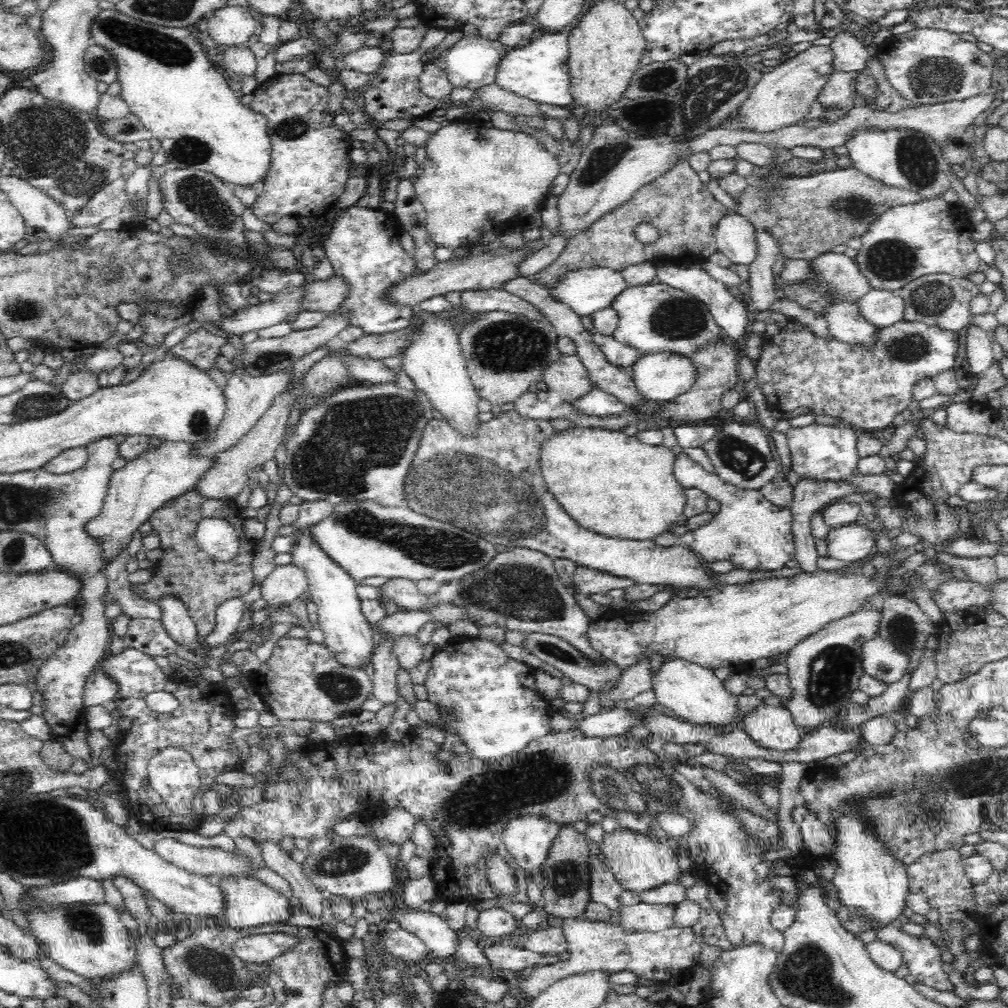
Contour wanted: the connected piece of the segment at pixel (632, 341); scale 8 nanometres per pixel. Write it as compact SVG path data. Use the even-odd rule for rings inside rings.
M664 283L628 287L611 306L619 318L613 337L629 348L636 349L641 355L671 352L688 357L708 341L722 338L721 328L704 303Z

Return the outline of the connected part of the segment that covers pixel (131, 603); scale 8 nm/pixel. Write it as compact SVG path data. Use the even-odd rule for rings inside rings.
M128 550L116 558L106 569L107 589L101 598L107 607L108 604L115 602L121 612L126 616L133 618L161 618L161 608L154 602L142 598L132 590L132 584L128 582L128 573L126 566L130 559Z

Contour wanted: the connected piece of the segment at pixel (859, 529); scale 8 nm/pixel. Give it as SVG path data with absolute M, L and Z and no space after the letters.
M850 523L828 532L828 557L845 563L853 563L866 558L876 549L877 536L867 526Z

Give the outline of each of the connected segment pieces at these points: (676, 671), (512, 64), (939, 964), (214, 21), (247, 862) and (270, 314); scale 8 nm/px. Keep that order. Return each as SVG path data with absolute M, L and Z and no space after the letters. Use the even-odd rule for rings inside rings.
M666 657L660 668L651 675L651 688L655 692L657 704L673 710L681 719L696 724L736 725L738 699L714 675L712 669L690 662L680 657Z
M549 32L534 37L527 46L510 48L502 56L495 84L508 93L518 94L541 105L570 107L569 40L562 32Z
M891 924L886 928L876 930L876 936L882 942L894 946L902 953L902 962L908 967L909 974L914 976L917 981L940 991L949 991L951 989L949 978L944 974L944 962L940 959L942 958L940 951L930 939L924 936L912 936Z
M224 6L209 15L207 32L218 46L242 46L249 43L259 22L249 7Z
M173 838L157 839L153 846L154 850L166 861L190 874L202 876L209 880L228 880L228 878L252 878L258 876L260 867L252 857L246 855L244 851L234 852L234 850L224 850L218 846L192 846Z
M306 283L303 286L286 288L282 292L277 292L274 295L274 300L234 310L232 316L226 317L224 315L221 318L219 327L229 334L241 336L284 322L288 316L298 314L300 310L298 300L302 298L301 292L305 286Z

